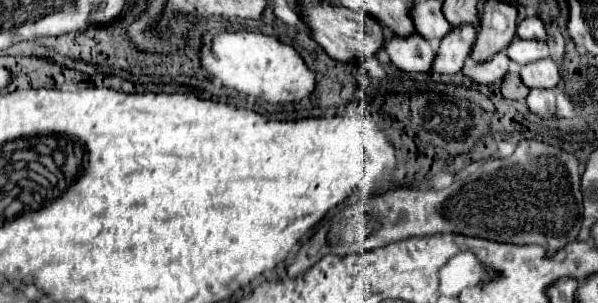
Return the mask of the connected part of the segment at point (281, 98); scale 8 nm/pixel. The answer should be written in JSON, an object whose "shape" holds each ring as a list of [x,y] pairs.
{"shape":[[[212,31],[212,33],[208,33],[208,37],[204,39],[204,47],[202,47],[202,65],[212,77],[220,79],[226,87],[238,89],[244,95],[266,99],[268,103],[278,103],[278,105],[294,103],[294,101],[308,97],[316,85],[314,71],[308,69],[308,65],[304,63],[304,59],[300,57],[300,53],[294,47],[280,43],[274,37],[250,33],[250,31]]]}

